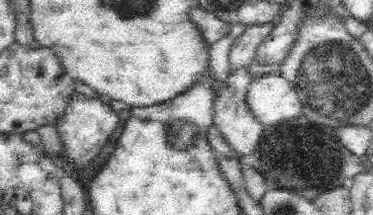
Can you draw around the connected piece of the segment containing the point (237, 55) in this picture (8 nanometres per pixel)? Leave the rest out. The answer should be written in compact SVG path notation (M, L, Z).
M273 22L262 24L250 24L236 37L229 49L229 66L231 71L239 68L248 68L256 60L256 48L258 48L264 37L274 27Z

